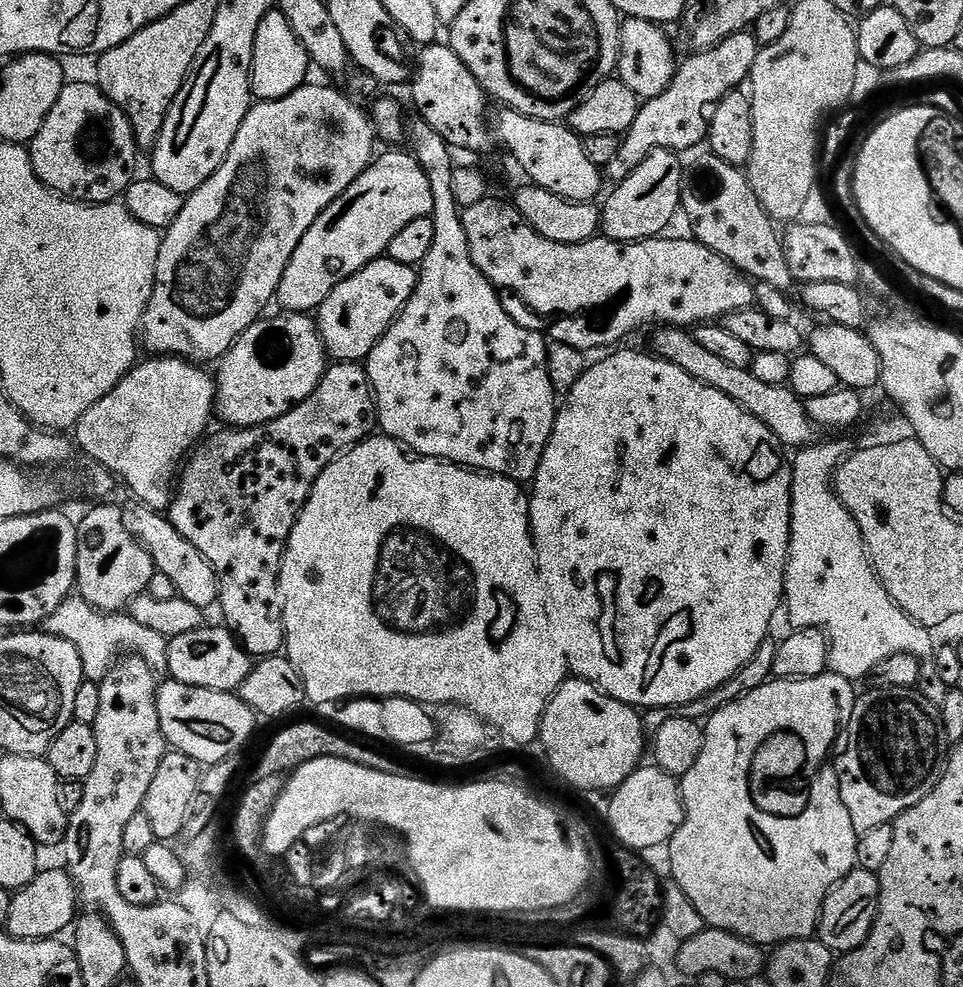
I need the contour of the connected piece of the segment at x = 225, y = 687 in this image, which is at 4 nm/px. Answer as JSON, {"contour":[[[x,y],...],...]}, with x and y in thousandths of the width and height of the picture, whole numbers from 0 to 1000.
{"contour":[[[213,634],[197,642],[185,642],[174,649],[174,685],[193,695],[245,701],[255,691],[264,669],[253,660],[250,649],[236,635]]]}

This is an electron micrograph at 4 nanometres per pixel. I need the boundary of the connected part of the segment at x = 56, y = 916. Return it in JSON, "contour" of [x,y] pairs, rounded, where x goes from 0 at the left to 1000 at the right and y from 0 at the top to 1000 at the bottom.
{"contour":[[[47,878],[37,884],[27,899],[12,905],[10,928],[6,941],[9,948],[17,952],[52,952],[61,949],[76,939],[80,931],[81,905],[79,895],[65,878]]]}

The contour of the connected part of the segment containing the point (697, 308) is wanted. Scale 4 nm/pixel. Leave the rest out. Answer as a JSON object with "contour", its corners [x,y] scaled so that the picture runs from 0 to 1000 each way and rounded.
{"contour":[[[514,201],[481,212],[480,222],[490,264],[498,277],[516,293],[533,296],[550,315],[558,316],[569,327],[568,339],[576,348],[596,351],[607,359],[614,359],[618,353],[634,354],[640,351],[634,349],[676,328],[714,334],[720,330],[751,325],[758,317],[775,314],[786,307],[786,289],[754,265],[750,257],[741,257],[741,253],[729,249],[721,241],[678,241],[658,245],[620,241],[603,247],[571,245],[571,241],[563,241],[563,237],[542,221],[535,206],[528,204],[526,207]]]}

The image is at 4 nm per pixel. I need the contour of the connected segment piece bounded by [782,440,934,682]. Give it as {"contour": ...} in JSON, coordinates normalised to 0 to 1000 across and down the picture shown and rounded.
{"contour":[[[858,446],[853,448],[844,448],[838,454],[832,454],[826,459],[827,463],[821,463],[820,473],[822,475],[822,520],[820,521],[820,553],[818,554],[818,572],[814,579],[814,607],[813,615],[818,616],[818,624],[822,627],[821,635],[829,636],[847,636],[854,640],[860,648],[860,675],[869,685],[879,687],[886,691],[892,691],[893,688],[904,686],[908,675],[912,675],[912,671],[920,671],[920,667],[928,667],[928,663],[937,663],[938,665],[950,665],[952,667],[965,666],[969,660],[968,655],[969,641],[965,637],[958,636],[957,633],[949,631],[946,626],[931,614],[918,593],[914,591],[906,578],[904,570],[901,565],[900,558],[897,554],[897,546],[895,545],[895,537],[891,533],[891,529],[887,529],[887,525],[883,521],[883,517],[879,517],[879,513],[874,513],[874,509],[870,505],[866,493],[866,483],[868,475],[885,461],[887,451],[881,446]]]}

